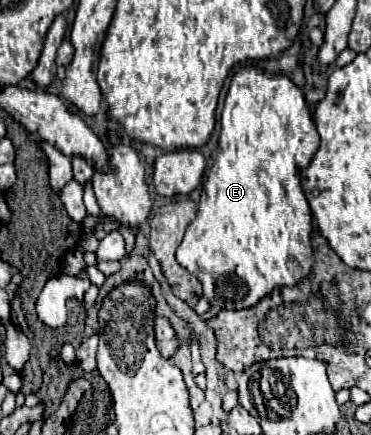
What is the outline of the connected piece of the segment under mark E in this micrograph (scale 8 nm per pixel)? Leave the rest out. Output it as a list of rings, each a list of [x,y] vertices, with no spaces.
[[[252,66],[242,68],[240,72],[234,74],[232,82],[230,82],[230,90],[226,94],[226,102],[224,102],[224,110],[222,110],[222,132],[220,132],[220,144],[218,144],[218,154],[216,160],[204,180],[202,186],[202,196],[200,196],[200,204],[198,204],[198,214],[196,218],[190,222],[184,240],[176,252],[176,260],[180,266],[184,266],[190,274],[194,274],[204,290],[204,298],[210,302],[210,310],[218,312],[218,310],[244,310],[244,308],[252,308],[256,306],[264,296],[268,296],[268,292],[272,292],[274,288],[282,288],[282,286],[296,286],[300,280],[304,280],[314,264],[314,254],[312,254],[312,244],[310,244],[310,234],[312,234],[312,214],[310,214],[310,206],[306,202],[306,194],[302,190],[300,184],[300,172],[302,168],[306,168],[314,156],[314,152],[318,150],[320,138],[318,132],[314,128],[312,116],[306,108],[304,102],[304,94],[302,90],[284,74],[278,76],[270,76],[266,72],[260,72]]]

